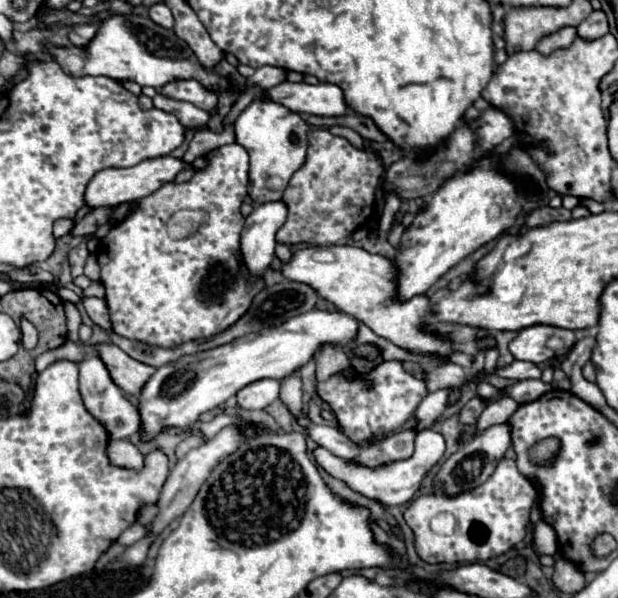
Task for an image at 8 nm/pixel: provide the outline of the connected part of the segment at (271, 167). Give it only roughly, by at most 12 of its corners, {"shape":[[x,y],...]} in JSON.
{"shape":[[255,99],[235,121],[251,157],[249,197],[281,201],[311,127]]}

